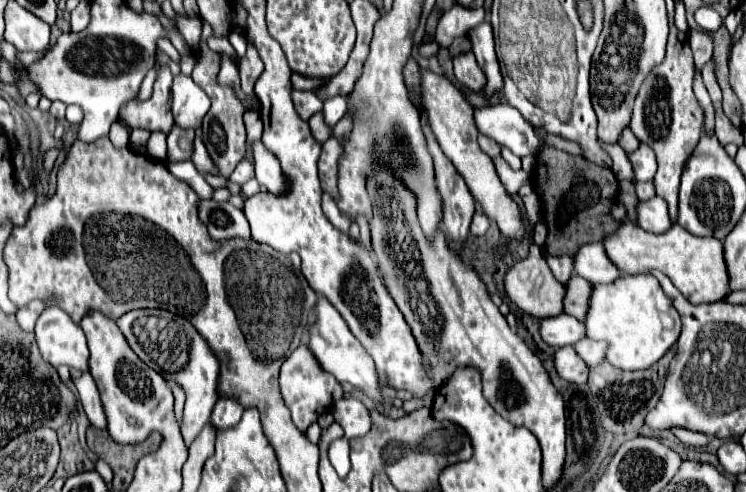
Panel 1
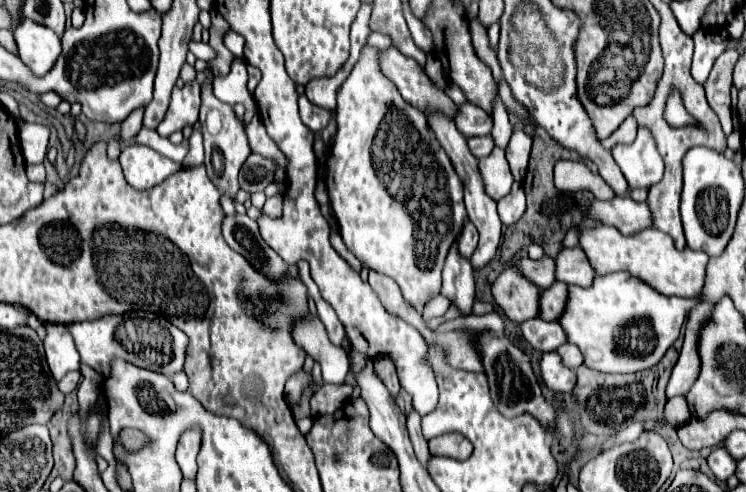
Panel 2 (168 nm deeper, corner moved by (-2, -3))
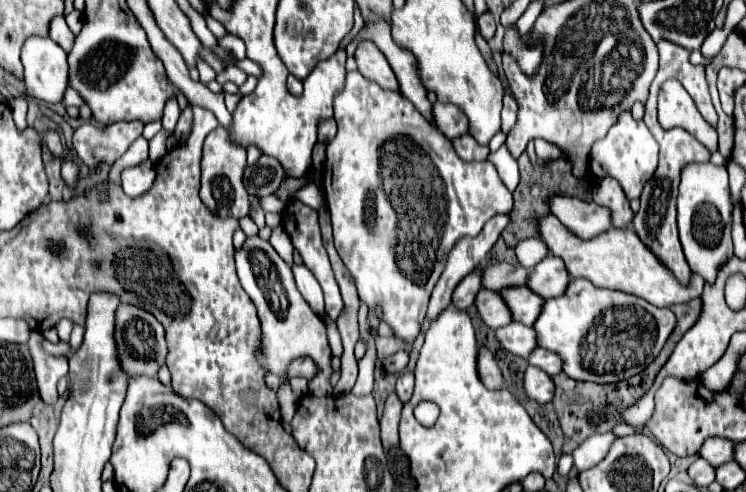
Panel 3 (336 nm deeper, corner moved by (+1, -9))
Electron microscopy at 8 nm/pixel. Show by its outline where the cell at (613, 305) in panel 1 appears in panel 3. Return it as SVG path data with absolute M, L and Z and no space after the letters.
M572 278L560 298L544 302L534 330L540 348L560 354L564 374L574 380L606 384L644 370L662 350L674 324L676 318L668 308L658 308L632 294L596 288L584 278Z

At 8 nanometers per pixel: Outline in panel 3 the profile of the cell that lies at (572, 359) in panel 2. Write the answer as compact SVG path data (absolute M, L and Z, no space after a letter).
M534 348L526 360L528 360L530 366L536 366L536 368L544 370L550 376L562 372L560 370L560 356L552 354L550 350L544 350L544 348Z

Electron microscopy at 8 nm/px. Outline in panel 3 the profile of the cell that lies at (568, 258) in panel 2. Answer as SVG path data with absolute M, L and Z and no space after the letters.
M548 254L528 274L526 288L530 288L534 294L548 300L548 298L558 298L560 294L564 294L568 282L570 282L570 278L568 278L568 272L564 270L564 262L560 262L560 258L552 256L552 254Z

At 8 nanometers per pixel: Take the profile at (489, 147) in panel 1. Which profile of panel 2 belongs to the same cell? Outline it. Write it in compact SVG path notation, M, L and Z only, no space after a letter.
M483 136L483 138L469 138L469 140L467 140L467 144L469 144L469 148L471 148L473 156L477 156L477 158L489 156L489 154L491 154L491 150L495 148L495 144L493 144L493 138L491 138L491 136Z

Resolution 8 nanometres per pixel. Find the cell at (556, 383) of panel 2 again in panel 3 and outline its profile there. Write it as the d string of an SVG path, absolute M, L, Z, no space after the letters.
M528 366L524 372L524 392L530 400L546 404L552 400L552 378L546 376L542 370Z

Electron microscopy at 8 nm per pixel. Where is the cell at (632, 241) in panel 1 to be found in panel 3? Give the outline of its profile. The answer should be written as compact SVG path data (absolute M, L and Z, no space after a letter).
M552 214L540 216L536 224L540 238L548 246L550 254L564 260L570 278L586 278L598 288L634 294L652 302L654 306L670 306L674 302L688 302L692 298L702 296L704 280L698 274L694 274L688 286L680 286L680 282L676 282L672 274L668 274L668 270L664 270L664 266L656 262L656 256L640 242L640 238L636 238L632 226L628 230L610 228L590 240L580 240L574 234L568 234L568 230L564 230L564 226L560 226L560 220Z

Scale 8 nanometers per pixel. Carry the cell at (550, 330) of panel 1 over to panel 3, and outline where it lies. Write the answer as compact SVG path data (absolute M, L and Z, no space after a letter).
M518 322L498 328L496 338L502 344L502 348L514 356L526 358L536 348L536 332L528 326L520 326Z

